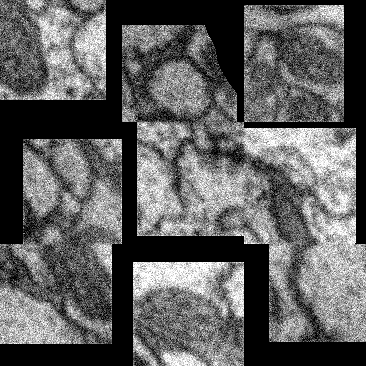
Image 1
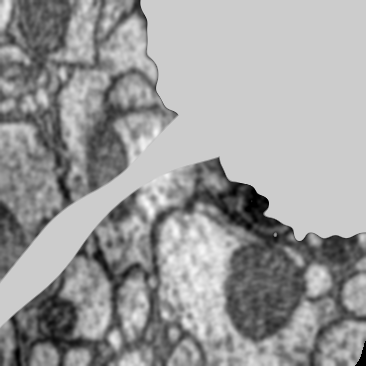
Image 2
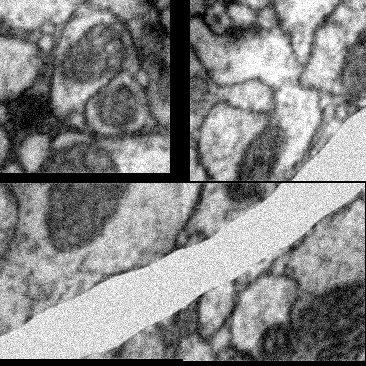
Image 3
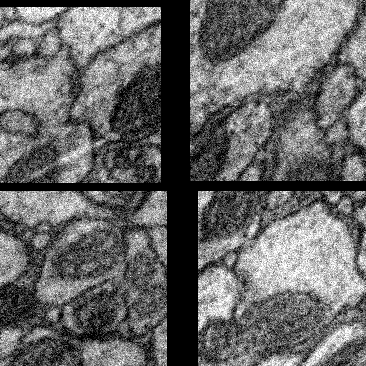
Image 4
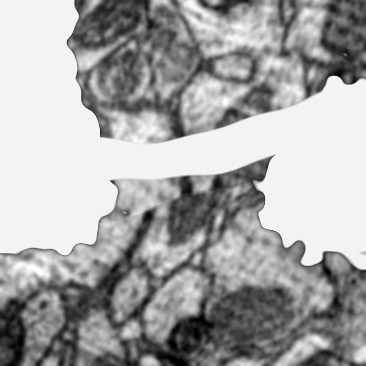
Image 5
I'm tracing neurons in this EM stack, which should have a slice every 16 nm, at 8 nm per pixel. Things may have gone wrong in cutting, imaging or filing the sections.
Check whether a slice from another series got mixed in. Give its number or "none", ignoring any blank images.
none

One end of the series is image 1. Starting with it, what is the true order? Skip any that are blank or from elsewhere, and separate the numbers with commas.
1, 4, 5, 3, 2

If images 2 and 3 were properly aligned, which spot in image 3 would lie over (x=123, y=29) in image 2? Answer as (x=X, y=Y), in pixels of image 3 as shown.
(x=282, y=48)

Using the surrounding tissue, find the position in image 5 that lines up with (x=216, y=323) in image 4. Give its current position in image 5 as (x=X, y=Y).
(x=185, y=323)

